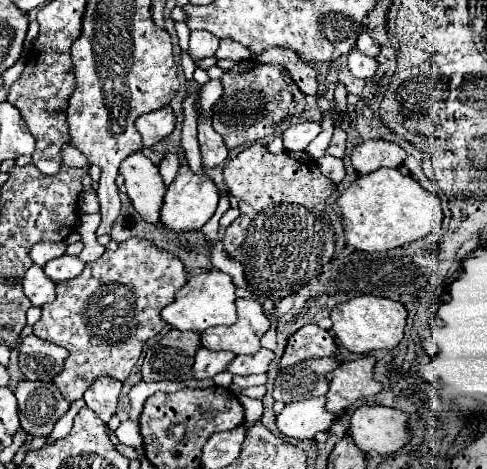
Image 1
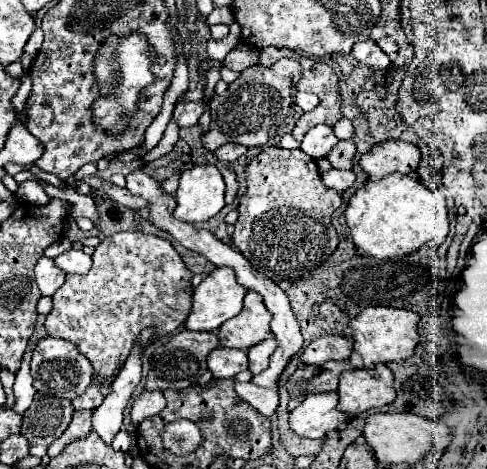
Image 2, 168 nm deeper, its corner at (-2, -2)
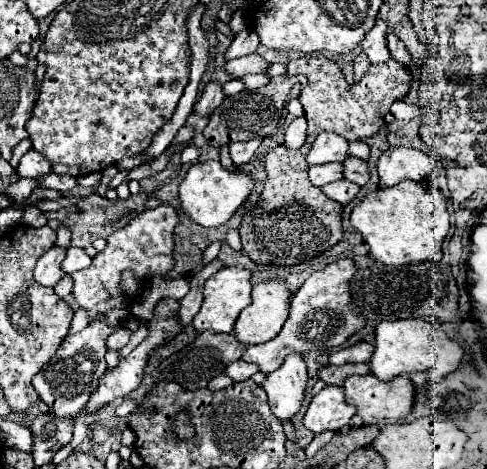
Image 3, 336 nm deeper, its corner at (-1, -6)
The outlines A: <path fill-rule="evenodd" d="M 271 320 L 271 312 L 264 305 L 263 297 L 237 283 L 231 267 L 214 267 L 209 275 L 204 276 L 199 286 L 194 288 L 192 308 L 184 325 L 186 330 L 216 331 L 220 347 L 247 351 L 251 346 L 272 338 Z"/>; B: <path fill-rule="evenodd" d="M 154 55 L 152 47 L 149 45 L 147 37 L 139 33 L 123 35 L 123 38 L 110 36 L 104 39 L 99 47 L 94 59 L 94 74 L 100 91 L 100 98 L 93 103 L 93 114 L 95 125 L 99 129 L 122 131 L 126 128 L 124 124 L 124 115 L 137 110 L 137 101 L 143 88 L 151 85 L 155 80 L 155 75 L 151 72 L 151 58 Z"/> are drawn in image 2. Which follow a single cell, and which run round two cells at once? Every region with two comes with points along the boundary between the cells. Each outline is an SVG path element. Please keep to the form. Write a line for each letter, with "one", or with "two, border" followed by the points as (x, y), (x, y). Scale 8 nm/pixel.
A: two, border (248, 290), (244, 295), (240, 310), (227, 319), (218, 328), (218, 331)
B: one

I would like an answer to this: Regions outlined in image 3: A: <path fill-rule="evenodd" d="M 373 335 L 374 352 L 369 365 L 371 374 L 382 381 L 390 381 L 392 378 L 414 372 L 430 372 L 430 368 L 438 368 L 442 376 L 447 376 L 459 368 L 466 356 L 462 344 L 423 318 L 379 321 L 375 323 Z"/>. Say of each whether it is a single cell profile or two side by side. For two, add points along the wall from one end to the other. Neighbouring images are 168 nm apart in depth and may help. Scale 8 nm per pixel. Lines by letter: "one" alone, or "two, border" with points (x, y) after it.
A: one

